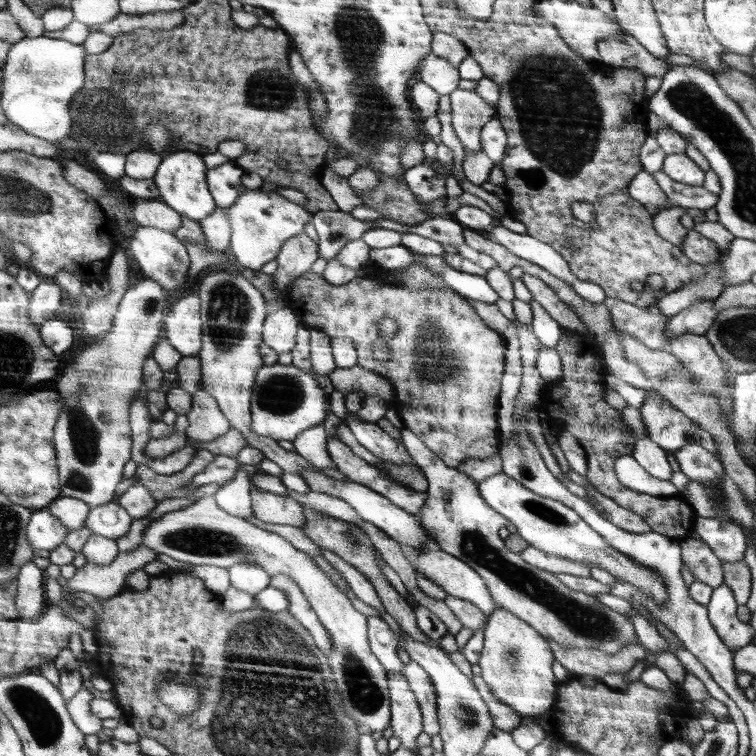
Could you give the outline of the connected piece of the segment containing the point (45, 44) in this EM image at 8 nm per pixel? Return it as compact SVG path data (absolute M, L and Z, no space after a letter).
M45 34L36 38L26 37L14 44L10 51L9 59L3 68L5 74L4 98L1 102L8 119L14 124L24 128L26 132L40 138L48 138L51 142L66 142L70 138L76 122L72 117L72 101L83 90L87 83L87 58L89 52L83 44L74 44L69 40L50 38Z

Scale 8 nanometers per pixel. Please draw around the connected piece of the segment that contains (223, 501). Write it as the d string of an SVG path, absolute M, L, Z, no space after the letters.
M239 468L233 481L225 483L214 493L218 507L239 518L253 515L249 475L248 471Z

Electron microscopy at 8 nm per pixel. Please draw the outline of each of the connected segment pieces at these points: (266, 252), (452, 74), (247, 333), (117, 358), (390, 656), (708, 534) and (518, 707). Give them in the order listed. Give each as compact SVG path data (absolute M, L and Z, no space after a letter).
M261 188L244 189L233 205L223 209L232 229L229 242L232 259L246 269L258 271L279 255L289 239L304 232L303 228L312 218L312 214L304 207L282 197L276 191L262 191Z
M432 52L424 59L418 77L418 80L428 84L440 96L449 96L452 91L459 87L460 79L457 68L454 68L447 60L436 56Z
M218 271L205 276L200 282L202 336L198 358L202 364L202 390L216 399L230 426L242 433L248 445L261 450L266 458L276 462L286 472L302 475L313 466L295 451L284 450L284 445L270 437L257 435L251 429L251 396L254 394L256 375L265 365L259 352L262 342L262 324L266 318L264 296L238 272Z
M150 277L141 278L128 289L121 302L115 325L108 330L104 342L86 348L78 362L66 370L66 374L58 377L55 387L63 396L64 406L56 431L55 443L59 450L59 467L63 481L63 492L68 497L76 497L88 501L92 508L104 506L114 501L116 490L124 480L124 468L133 460L133 420L131 408L138 391L142 390L142 364L151 356L155 346L164 339L162 320L164 320L164 306L156 306L166 302L164 288Z
M380 616L369 619L369 629L367 637L371 642L372 653L387 671L401 673L405 664L398 657L399 642L396 634Z
M700 517L695 532L721 561L736 562L744 559L746 536L736 522Z
M508 610L492 612L484 628L478 665L488 688L521 718L543 719L557 702L559 683L554 673L555 656L544 636Z

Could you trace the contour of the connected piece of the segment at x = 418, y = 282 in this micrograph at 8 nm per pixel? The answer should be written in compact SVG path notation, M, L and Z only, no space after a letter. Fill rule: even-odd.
M414 252L413 255L413 263L411 265L408 265L407 267L401 268L400 270L392 270L392 271L399 271L399 281L396 281L395 283L390 282L389 280L382 280L378 279L378 274L376 275L371 268L370 269L370 275L363 277L360 275L356 275L350 282L347 282L346 284L341 285L333 285L330 284L322 275L316 274L315 272L308 271L304 274L301 274L298 278L295 278L291 282L291 290L290 294L287 299L287 306L294 311L294 314L298 316L298 320L301 323L304 323L309 329L316 329L318 331L323 332L323 334L326 334L327 336L330 336L331 339L335 338L342 338L346 337L353 342L354 349L357 352L357 364L360 365L362 368L373 370L374 372L377 372L379 375L382 375L382 378L386 378L388 382L390 382L391 386L393 387L393 391L395 392L395 400L394 405L396 406L399 415L401 416L403 420L404 427L408 430L411 430L416 436L419 437L420 440L423 441L425 445L429 449L432 449L442 460L444 460L444 463L448 464L449 466L458 466L462 460L465 458L488 458L489 456L494 456L494 454L499 454L498 452L498 440L502 440L502 438L498 438L498 434L501 434L501 432L498 432L498 416L496 416L496 404L498 404L498 396L500 396L500 380L502 380L502 372L504 372L504 340L502 340L502 336L498 334L498 331L494 332L494 329L492 329L480 316L479 313L476 312L476 308L472 306L466 300L461 294L458 294L455 290L452 290L443 280L440 275L437 275L431 268L426 268L426 265L424 263L421 263L420 260L420 254ZM383 318L390 318L392 320L395 320L398 325L398 330L396 331L396 336L394 336L392 340L392 352L390 353L390 360L388 362L378 362L378 360L374 360L374 356L372 356L372 343L377 339L380 338L380 323Z

